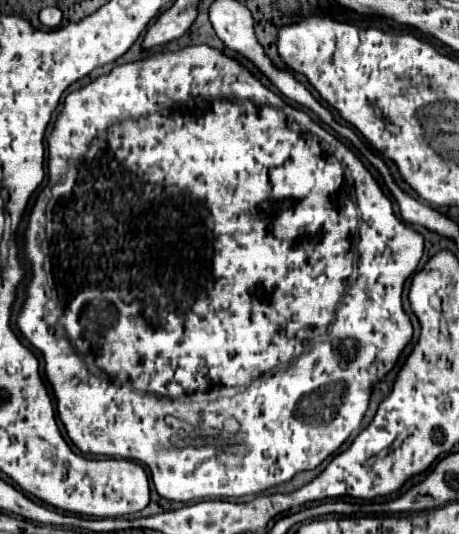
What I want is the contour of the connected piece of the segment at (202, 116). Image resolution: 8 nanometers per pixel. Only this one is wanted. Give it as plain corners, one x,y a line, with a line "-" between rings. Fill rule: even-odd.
191,45
177,53
151,53
141,61
115,67
109,75
103,75
87,87
67,95
63,109
57,117
55,131
47,141
49,175
55,177
53,167
59,167
57,161
67,163
67,173
53,185
53,199
49,201
47,195
44,201
37,200
37,205
33,206
30,213
25,231
25,254
26,259
32,262
31,269
34,271
26,284
27,301
17,319
17,325
19,331
27,337
27,341
43,353
47,379
57,397
59,417
65,425
69,439
83,453
139,461
151,469
155,489
163,499
187,503
201,499
263,493
269,487
289,481
299,471
315,469
321,461
335,453
361,425
361,419
369,405
373,383
385,377
395,367
401,351
413,337
413,325
407,313
403,311
401,293
407,277
413,271
417,271
417,265
421,261
423,237
413,227
405,225
395,217
391,201
383,195
381,187
367,171
367,167
357,157
355,163
349,163
351,151
347,151
343,143
337,143
337,149
333,149
333,143
337,141
323,133
323,129
315,121
311,121
305,111
289,107
279,95
271,93
267,87
261,85
261,81
255,75
251,75
243,65
239,65
239,61
207,45
-
101,135
109,135
109,143
113,143
113,161
109,159
109,145
101,145
101,149
105,147
107,151
99,151
97,147
97,139
101,139
-
345,171
351,173
351,185
347,185
349,179
343,179
-
181,195
183,203
191,205
193,213
183,213
187,209
181,209
-
85,215
93,217
93,221
87,221
-
67,229
71,229
71,235
55,235
-
357,235
357,279
349,285
345,293
347,279
353,271
353,239
-
45,263
51,265
51,275
45,271
-
165,275
173,275
173,299
165,299
165,295
161,295
161,291
165,291
-
51,279
55,281
55,285
59,279
59,287
51,289
51,293
57,297
57,309
53,309
53,313
47,313
45,305
49,301
49,295
45,291
45,285
-
81,291
117,291
121,299
77,299
-
213,385
247,385
247,389
231,399
225,397
213,403
185,403
181,407
183,397
191,397
197,391
209,391

